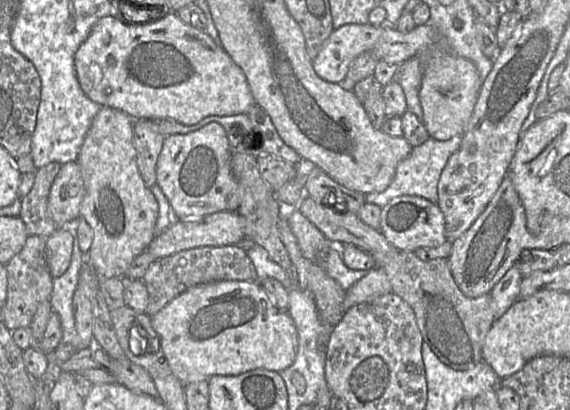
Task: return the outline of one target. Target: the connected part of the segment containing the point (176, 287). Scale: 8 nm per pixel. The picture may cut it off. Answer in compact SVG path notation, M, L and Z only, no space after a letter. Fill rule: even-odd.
M239 245L202 246L155 260L142 278L148 292L146 313L153 316L191 287L221 280L258 282L254 264L243 247Z

